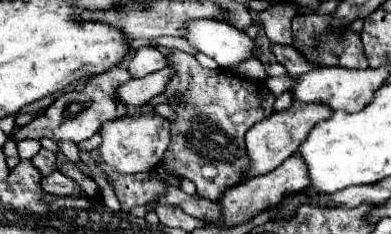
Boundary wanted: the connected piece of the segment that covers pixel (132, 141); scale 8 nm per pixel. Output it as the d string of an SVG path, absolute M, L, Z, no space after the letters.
M141 108L141 114L105 122L99 134L103 138L99 146L99 160L121 174L149 172L157 166L157 162L169 146L169 122L163 116L159 116L153 108Z

